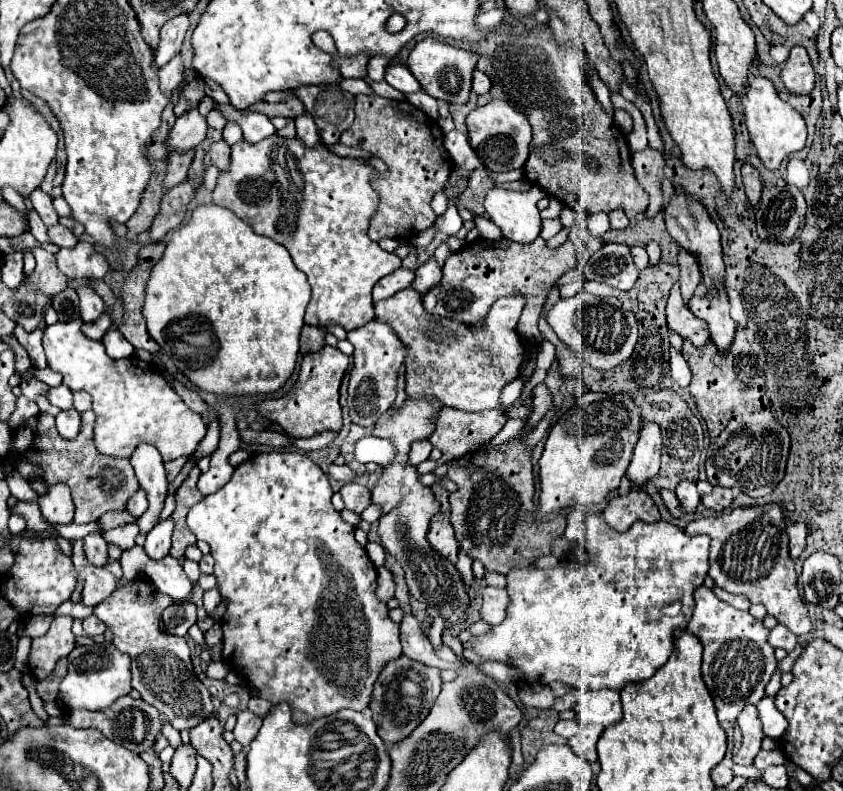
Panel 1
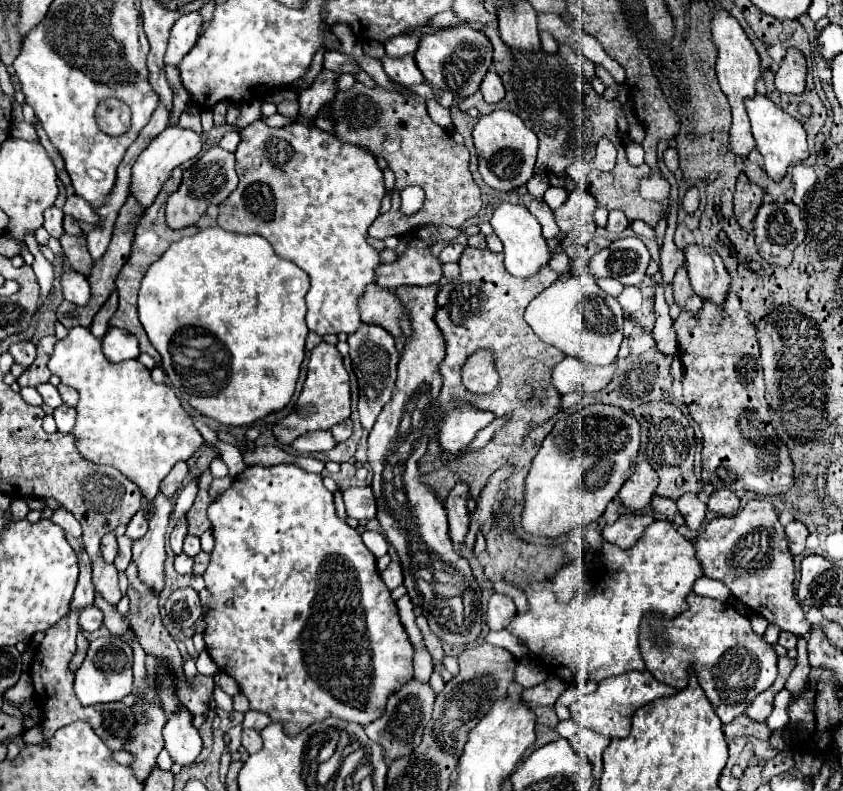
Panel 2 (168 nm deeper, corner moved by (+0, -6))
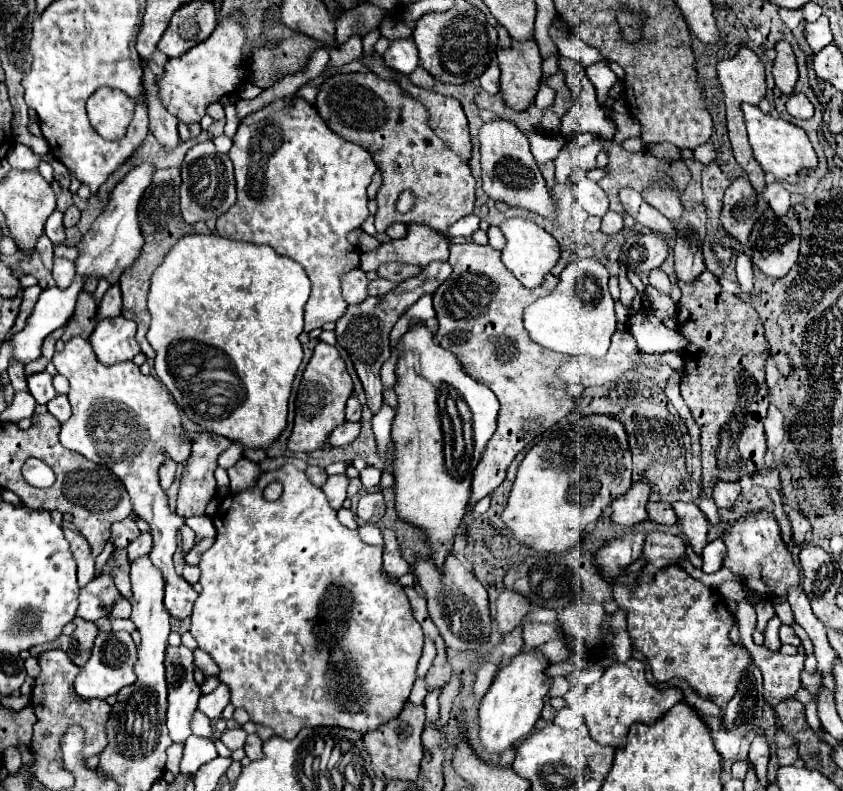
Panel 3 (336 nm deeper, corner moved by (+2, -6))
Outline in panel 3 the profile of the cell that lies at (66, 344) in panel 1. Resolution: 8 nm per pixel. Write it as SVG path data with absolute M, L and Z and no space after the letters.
M72 338L66 348L58 354L54 354L52 358L58 374L66 376L70 382L70 392L68 392L68 400L72 404L72 416L62 424L62 432L60 432L60 442L64 442L66 448L80 452L84 458L96 462L96 464L104 464L106 468L110 468L126 486L134 512L138 514L138 518L146 520L152 526L152 538L154 538L154 548L150 554L152 564L164 574L164 582L166 582L166 610L170 612L170 616L184 620L190 616L192 606L198 598L198 592L174 570L174 562L172 556L176 552L176 532L182 528L184 518L176 516L176 512L172 512L168 508L166 502L166 494L158 484L158 466L164 460L174 460L174 462L184 462L188 458L188 444L184 444L180 440L180 410L176 406L176 402L172 400L172 396L168 394L168 390L154 378L154 376L144 376L140 372L140 368L134 362L120 362L114 366L104 366L98 362L92 346L88 340L84 338Z

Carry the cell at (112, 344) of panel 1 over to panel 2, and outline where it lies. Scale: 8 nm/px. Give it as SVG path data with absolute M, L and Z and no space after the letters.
M108 328L108 332L102 338L102 344L104 344L104 356L110 362L122 362L122 360L138 358L138 354L140 354L136 336L132 336L126 330Z

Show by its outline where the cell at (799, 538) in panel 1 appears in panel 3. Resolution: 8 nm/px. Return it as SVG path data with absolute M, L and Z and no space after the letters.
M790 510L788 518L790 518L790 524L792 524L792 532L794 532L792 534L792 542L794 544L804 544L806 542L806 534L810 532L808 518L798 510Z

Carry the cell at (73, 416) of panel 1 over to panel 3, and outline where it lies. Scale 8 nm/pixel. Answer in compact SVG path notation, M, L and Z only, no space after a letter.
M56 396L52 398L52 402L48 402L48 412L52 416L56 416L60 422L66 422L70 418L70 402L66 396Z

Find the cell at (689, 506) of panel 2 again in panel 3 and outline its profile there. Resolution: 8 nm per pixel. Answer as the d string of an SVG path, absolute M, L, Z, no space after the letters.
M674 502L672 508L678 518L676 524L684 532L692 550L700 556L702 548L708 544L708 526L710 524L708 524L706 516L702 514L698 504L694 504L694 502Z

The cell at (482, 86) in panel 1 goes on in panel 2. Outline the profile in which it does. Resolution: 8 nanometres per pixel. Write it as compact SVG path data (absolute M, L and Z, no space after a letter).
M488 70L486 78L482 80L480 84L480 92L484 96L484 100L488 104L494 104L494 102L500 102L504 98L504 86L502 86L502 80L500 76L494 72L494 70Z

